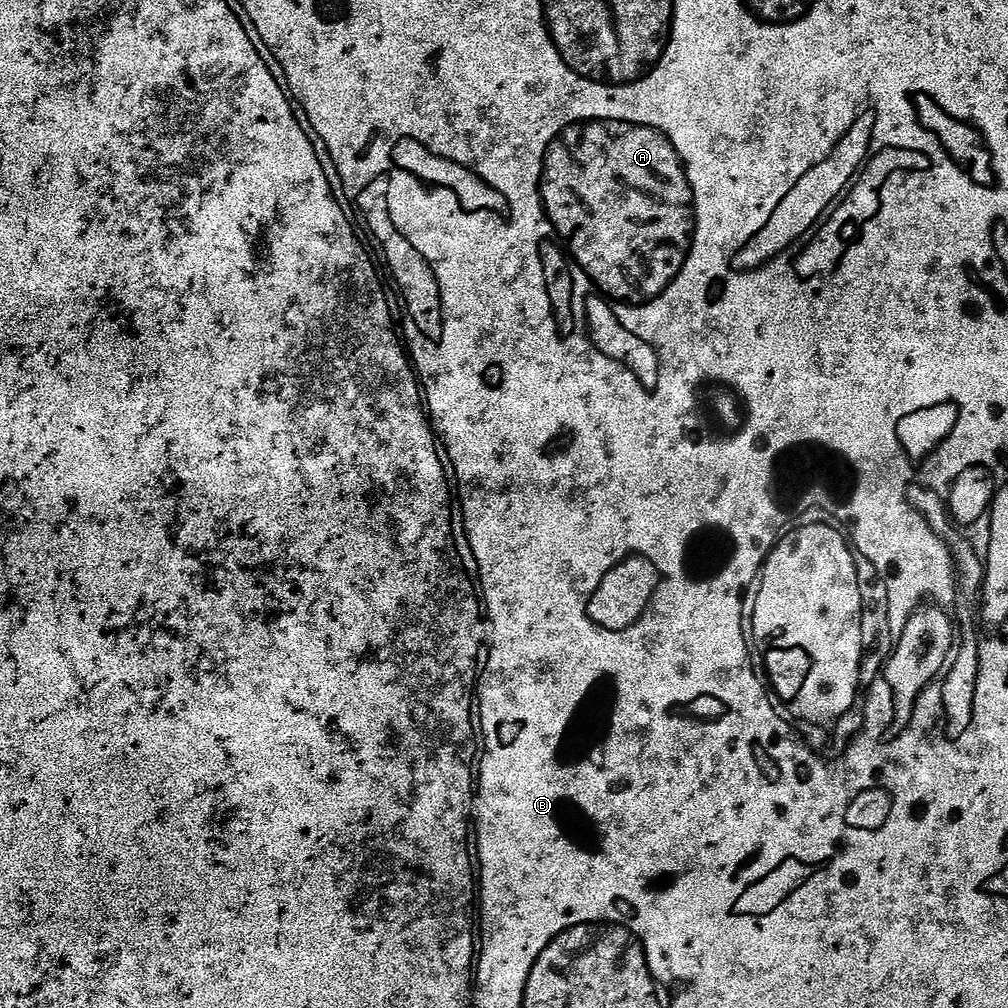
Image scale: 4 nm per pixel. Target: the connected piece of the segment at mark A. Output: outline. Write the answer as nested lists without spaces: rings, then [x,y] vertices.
[[[581,117],[576,121],[563,124],[557,132],[553,133],[553,137],[545,145],[544,152],[539,154],[536,177],[535,201],[541,206],[541,215],[544,216],[544,224],[547,225],[548,242],[563,259],[565,265],[572,267],[574,274],[582,278],[594,296],[596,296],[596,280],[598,280],[604,290],[608,290],[614,296],[622,296],[624,302],[630,302],[637,308],[640,302],[648,304],[655,296],[660,296],[674,282],[692,248],[692,235],[696,232],[696,203],[694,190],[690,186],[688,175],[684,173],[684,163],[666,138],[666,134],[654,130],[654,126],[646,124],[642,118]]]

